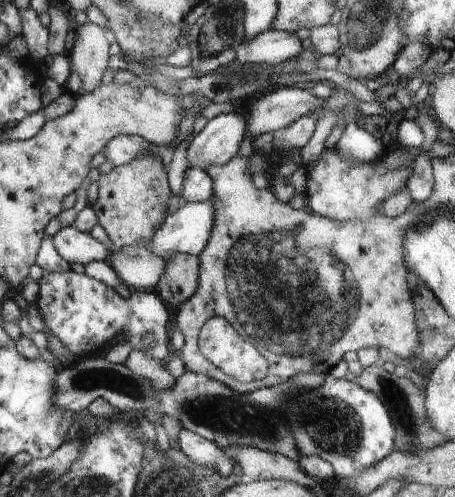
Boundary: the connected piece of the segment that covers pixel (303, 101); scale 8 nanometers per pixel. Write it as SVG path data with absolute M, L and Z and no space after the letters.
M283 87L247 104L246 137L257 137L286 128L298 118L321 105L321 100L311 90Z

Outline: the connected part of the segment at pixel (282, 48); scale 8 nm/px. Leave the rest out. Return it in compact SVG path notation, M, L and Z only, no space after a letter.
M273 28L257 38L246 38L237 50L236 60L242 64L259 63L274 66L297 58L302 50L302 42L295 33Z

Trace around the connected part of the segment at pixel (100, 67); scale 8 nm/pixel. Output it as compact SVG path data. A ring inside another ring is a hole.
M91 22L80 26L70 57L71 73L81 81L79 93L87 94L102 84L108 64L106 32Z

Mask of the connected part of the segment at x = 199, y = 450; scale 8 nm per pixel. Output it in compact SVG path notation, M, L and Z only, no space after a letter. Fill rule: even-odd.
M184 428L181 429L178 442L181 452L196 465L216 470L220 475L226 477L230 477L234 473L236 460L214 442Z

